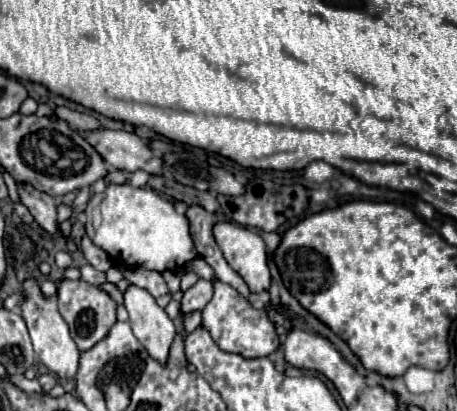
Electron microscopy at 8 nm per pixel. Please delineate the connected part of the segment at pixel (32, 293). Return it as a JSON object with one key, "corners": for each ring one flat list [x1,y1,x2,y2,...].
{"corners":[[26,280,24,290,26,290,26,302,22,304,22,318,28,326,28,332,30,332,30,338,34,344,34,352,38,354,38,360,44,366,48,366,50,372,58,374,62,380,74,378,78,372,78,364,80,364,80,350,68,332,68,324,64,322,64,318,58,312,56,296,44,298,36,280]]}

